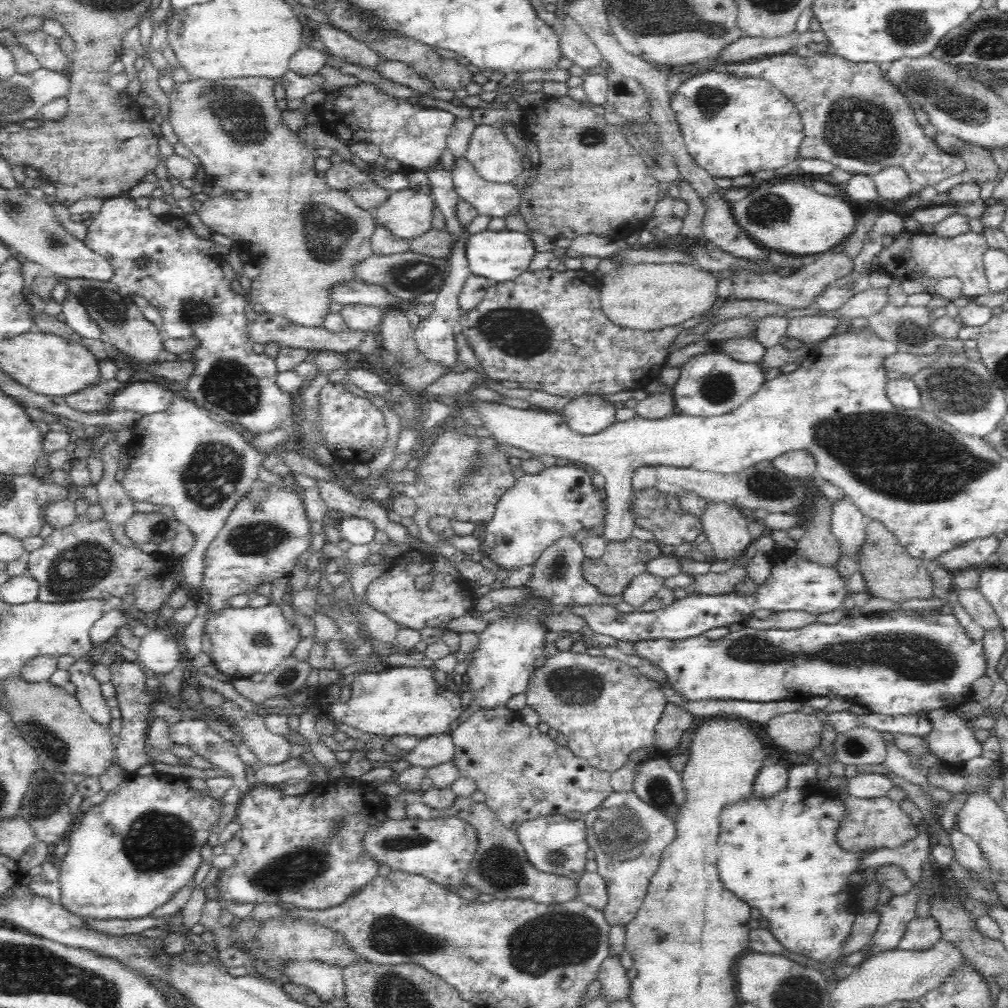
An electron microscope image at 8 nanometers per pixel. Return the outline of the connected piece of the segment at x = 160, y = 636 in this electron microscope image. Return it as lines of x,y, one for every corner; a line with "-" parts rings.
149,630
136,651
138,662
156,675
166,675
176,668
181,656
181,641
166,630

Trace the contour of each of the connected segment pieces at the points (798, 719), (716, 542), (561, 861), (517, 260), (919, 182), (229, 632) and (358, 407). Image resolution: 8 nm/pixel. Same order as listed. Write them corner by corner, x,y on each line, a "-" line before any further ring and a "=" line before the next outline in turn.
797,708
771,718
764,727
776,746
784,748
786,752
794,752
794,754
809,754
811,750
820,746
822,740
823,723
816,715
802,713
=
707,503
700,521
714,560
734,562
742,557
754,541
747,529
749,519
750,516
744,510
733,504
=
565,815
539,816
526,821
520,828
517,828
517,835
526,851
528,861
537,870
567,876
577,881
586,874
586,854
588,854
589,844
583,818
573,820
=
504,229
500,232
486,230
471,235
467,242
466,253
471,274
486,278
491,285
495,285
496,283
514,280
523,272
528,271
537,252
529,235
=
796,51
780,53
744,63
723,63
711,66
707,71
720,71
732,75
760,77
770,81
788,100
796,106
800,114
804,141
799,157
820,159
833,163
834,169
840,168
848,173
866,174
873,178
888,166
900,166
910,178
914,193
927,187
936,187
939,182
951,176
966,174
965,163
941,150
935,140
924,134
918,123
913,106
902,91
886,79
884,69
871,62
852,62
834,52
810,54
801,57
=
273,604
262,608
228,608
205,622
205,632
212,643
213,665
231,680
249,679
256,673
268,675
300,642
300,628
286,620
282,610
=
328,382
319,398
320,418
316,429
324,433
324,439
328,441
328,449
336,460
366,464
386,446
388,431
384,414
371,400
354,395
344,382

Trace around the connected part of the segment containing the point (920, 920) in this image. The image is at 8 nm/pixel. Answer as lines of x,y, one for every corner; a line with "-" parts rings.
931,916
912,917
898,948
904,950
929,949
941,938
940,927

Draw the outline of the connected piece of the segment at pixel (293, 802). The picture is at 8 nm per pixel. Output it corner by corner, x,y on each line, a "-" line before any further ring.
345,776
339,778
329,778
326,782
315,785
309,792
303,795
290,796
284,795
282,790
278,787
268,786
266,784
255,784
252,788
238,801
236,821
241,826
241,841
243,844
242,852
236,856
234,863
223,872
220,872
215,884
219,888
219,898
216,899
220,906
226,905
229,901
237,902
238,904
294,904
298,908
306,908
308,910
326,910
327,908
334,908
339,904
344,904
346,900
356,896
366,884
368,884
374,877
378,876
378,870
381,864
374,861
370,857
364,847
362,847
362,840
364,834
386,820
387,805
385,799
380,797
376,788
365,784
359,779
352,779

